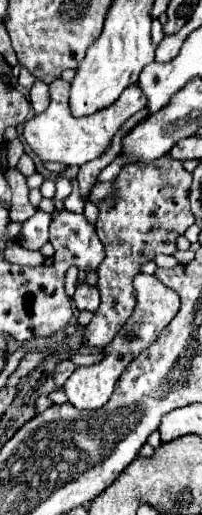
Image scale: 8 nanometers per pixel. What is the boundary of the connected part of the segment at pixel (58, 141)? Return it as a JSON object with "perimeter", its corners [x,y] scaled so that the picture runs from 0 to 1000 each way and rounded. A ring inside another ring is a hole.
{"perimeter":[[[277,151],[267,159],[238,163],[238,171],[248,171],[248,206],[208,221],[139,233],[119,245],[119,272],[168,291],[168,299],[188,299],[218,315],[406,322],[406,318],[485,307],[525,291],[525,283],[535,283],[545,268],[574,260],[574,252],[653,221],[673,221],[683,214],[703,214],[723,206],[713,179],[693,175],[683,163],[663,163],[653,171],[624,171],[614,183],[554,206],[485,214],[475,221],[376,229],[347,214],[347,159]]]}

